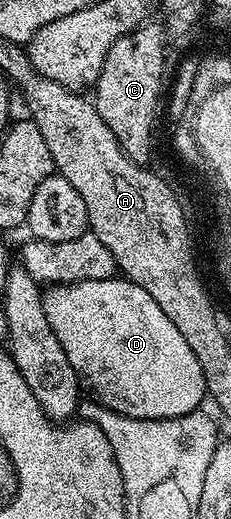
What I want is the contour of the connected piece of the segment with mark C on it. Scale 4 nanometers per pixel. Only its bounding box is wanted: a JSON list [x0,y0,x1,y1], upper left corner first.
[94,22,166,165]

